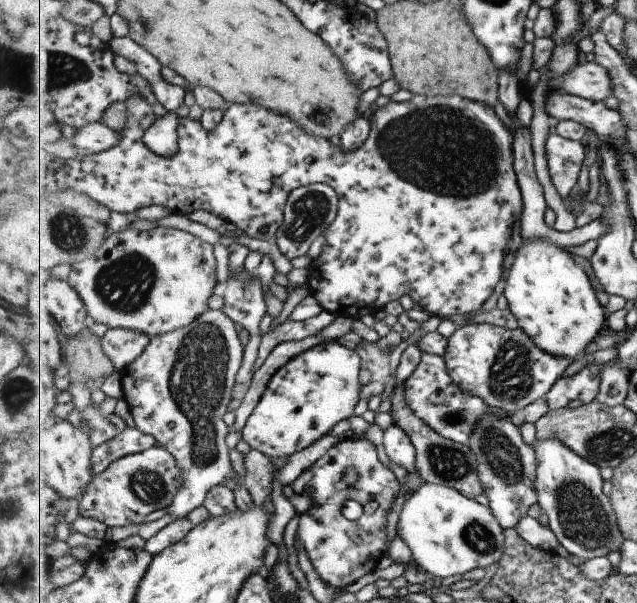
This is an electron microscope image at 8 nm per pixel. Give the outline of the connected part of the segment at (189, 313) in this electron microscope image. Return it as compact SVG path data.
M158 227L151 231L128 229L110 234L105 245L89 259L73 265L68 282L88 308L92 322L112 328L129 328L152 338L194 324L208 309L208 299L217 290L218 259L214 247L196 235L180 229Z

